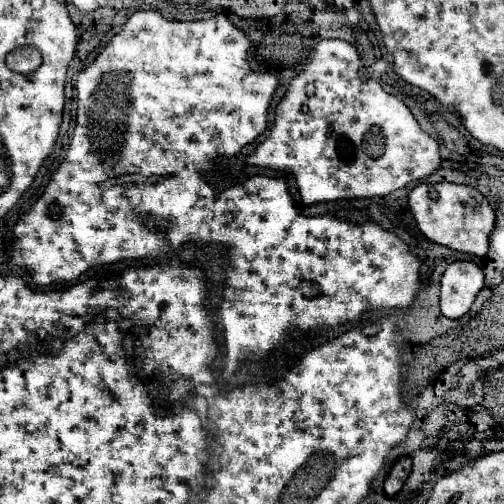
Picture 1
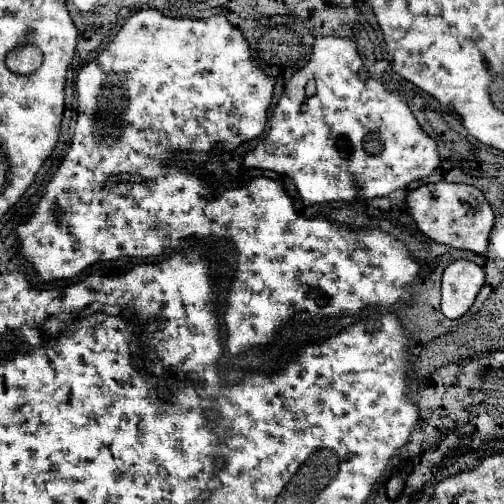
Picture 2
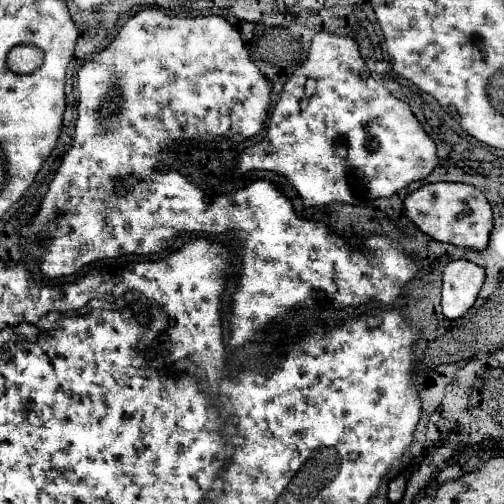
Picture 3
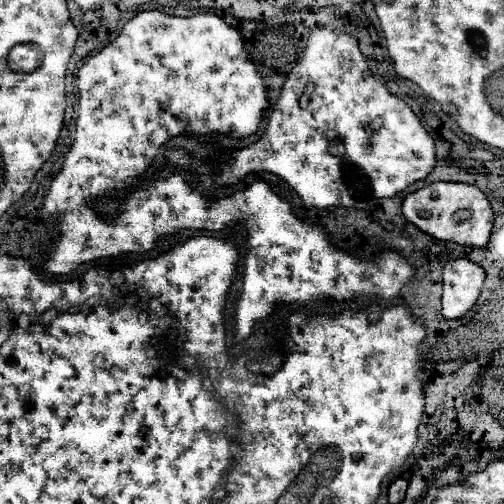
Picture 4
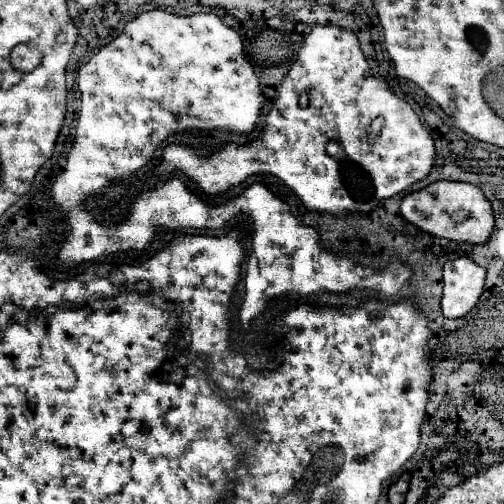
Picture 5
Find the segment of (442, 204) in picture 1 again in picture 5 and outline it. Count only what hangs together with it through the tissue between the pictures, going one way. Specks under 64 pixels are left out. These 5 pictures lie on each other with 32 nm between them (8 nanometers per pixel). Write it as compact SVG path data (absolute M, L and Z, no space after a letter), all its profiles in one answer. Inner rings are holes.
M440 180L434 182L418 192L406 194L400 206L402 216L418 226L420 230L432 234L432 236L442 236L448 240L456 242L472 242L472 244L484 244L494 230L494 214L492 206L482 194L478 186L466 184L466 182L450 182L450 180ZM464 212L464 214L458 214ZM460 216L460 218L458 218ZM460 220L460 222L456 222Z

